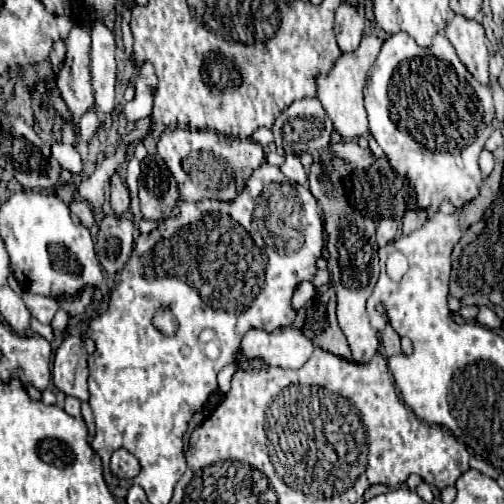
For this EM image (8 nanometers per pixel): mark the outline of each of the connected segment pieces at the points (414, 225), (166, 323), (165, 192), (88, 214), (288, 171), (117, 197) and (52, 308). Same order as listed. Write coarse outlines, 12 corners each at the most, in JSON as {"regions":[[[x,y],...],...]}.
{"regions":[[[421,208],[408,211],[402,220],[403,235],[421,228],[426,220],[426,212]],[[169,310],[157,312],[153,320],[163,334],[173,336],[177,322]],[[157,154],[141,162],[139,208],[145,220],[171,216],[179,186]],[[73,198],[69,210],[77,214],[85,226],[93,224],[87,200]],[[287,154],[281,170],[295,184],[307,182],[299,158]],[[119,174],[111,176],[111,208],[129,210],[129,190]],[[25,292],[31,316],[51,323],[57,308],[55,298]]]}

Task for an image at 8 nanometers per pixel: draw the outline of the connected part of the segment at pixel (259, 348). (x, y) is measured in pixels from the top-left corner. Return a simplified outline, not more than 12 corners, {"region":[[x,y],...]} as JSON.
{"region":[[295,328],[249,330],[243,360],[301,368],[313,352]]}

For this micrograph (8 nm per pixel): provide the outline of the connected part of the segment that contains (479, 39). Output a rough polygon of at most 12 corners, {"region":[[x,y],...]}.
{"region":[[453,14],[445,36],[465,68],[489,82],[489,52],[479,22]]}

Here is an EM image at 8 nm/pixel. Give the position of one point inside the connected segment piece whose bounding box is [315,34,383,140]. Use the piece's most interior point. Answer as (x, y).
(341, 92)

